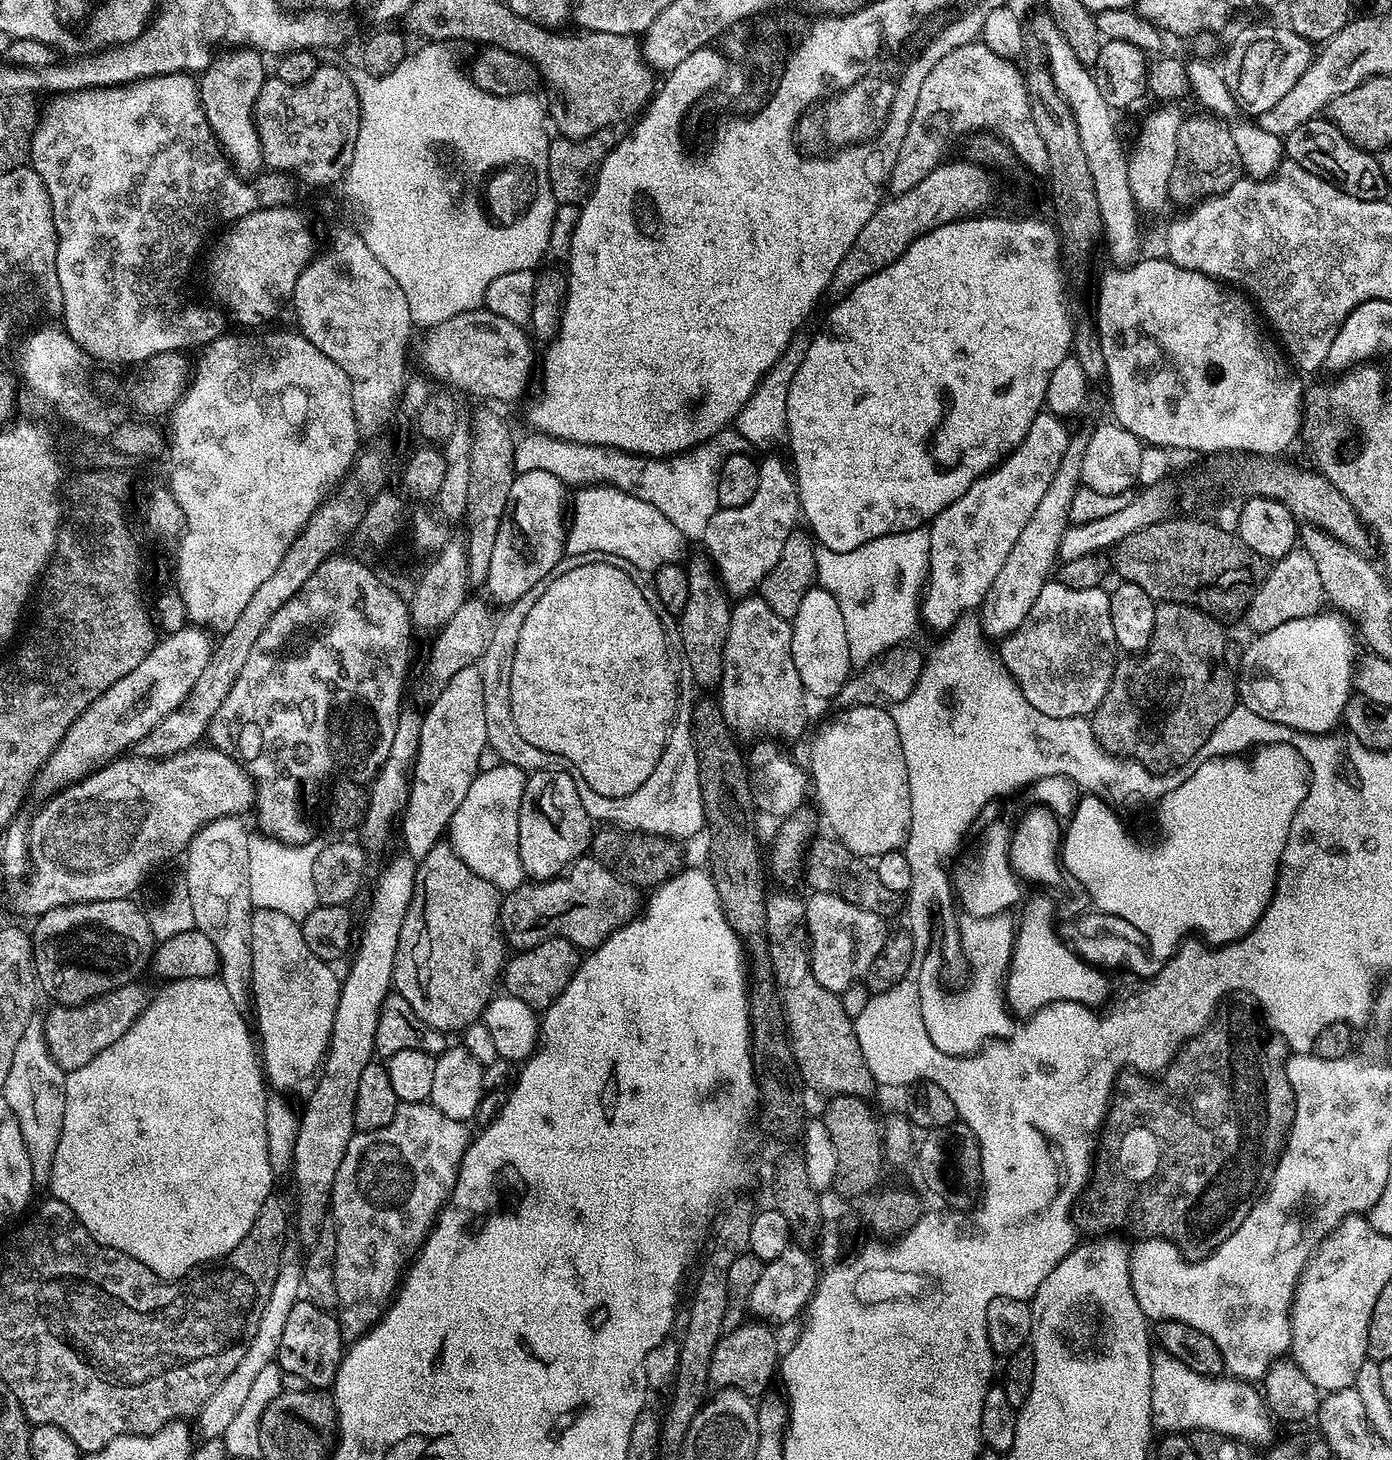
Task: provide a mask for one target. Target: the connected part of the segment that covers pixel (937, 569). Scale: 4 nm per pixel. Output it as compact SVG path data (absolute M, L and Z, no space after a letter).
M1042 410L1030 422L1026 430L1026 438L1008 456L1004 457L992 471L985 476L979 476L972 483L970 490L962 494L952 504L948 504L937 516L933 516L928 528L930 538L930 550L928 551L928 574L926 577L927 588L948 588L948 584L956 584L960 592L968 592L968 609L976 610L984 603L987 596L985 588L980 588L984 580L988 580L992 586L998 572L1002 566L1006 565L1006 558L1010 555L1010 550L1014 549L1014 544L1018 541L1018 536L1030 522L1034 510L1038 509L1038 502L1042 501L1042 496L1049 489L1054 481L1054 474L1058 471L1058 466L1062 460L1069 455L1068 432L1064 429L1065 421L1047 410Z

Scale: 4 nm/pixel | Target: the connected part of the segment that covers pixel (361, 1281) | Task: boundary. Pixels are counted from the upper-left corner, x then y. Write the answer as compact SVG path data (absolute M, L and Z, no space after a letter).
M430 1102L397 1103L394 1122L374 1132L356 1132L346 1146L342 1166L334 1174L331 1219L336 1219L336 1278L338 1307L334 1315L340 1321L340 1333L351 1342L363 1336L384 1314L407 1267L420 1251L436 1217L444 1209L458 1178L462 1158L470 1143L469 1125L462 1120L446 1118Z

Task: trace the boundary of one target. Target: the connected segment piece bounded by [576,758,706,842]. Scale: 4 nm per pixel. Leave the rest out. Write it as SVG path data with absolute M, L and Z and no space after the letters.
M694 758L688 760L661 759L658 766L654 766L654 774L634 790L634 794L622 798L606 798L598 794L598 790L590 790L586 781L577 779L578 794L582 798L582 806L586 806L586 814L594 822L603 822L608 826L619 826L625 830L634 832L645 832L655 836L667 836L677 842L685 842L691 836L703 833L706 828L706 817L704 814L704 801L700 797L700 764Z

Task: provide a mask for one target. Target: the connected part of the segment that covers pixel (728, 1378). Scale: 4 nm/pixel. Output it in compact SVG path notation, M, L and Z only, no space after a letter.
M745 1322L739 1324L732 1332L725 1332L717 1346L714 1348L713 1358L710 1361L710 1374L709 1378L711 1383L720 1390L735 1390L743 1392L749 1398L757 1398L772 1384L772 1379L775 1381L778 1376L778 1369L782 1359L782 1344L778 1339L777 1333L771 1332L769 1325L764 1322L762 1324L751 1324Z

